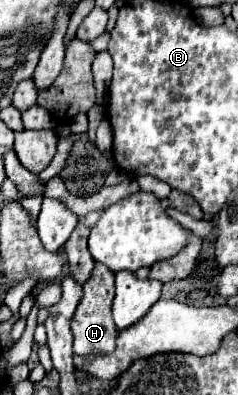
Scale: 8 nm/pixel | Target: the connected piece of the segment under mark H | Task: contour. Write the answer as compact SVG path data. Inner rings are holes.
M95 265L91 279L83 285L83 299L71 320L73 333L73 353L83 357L95 357L95 355L109 355L115 347L115 339L119 329L115 327L112 317L112 303L115 296L115 274L111 269L105 269L103 265Z

